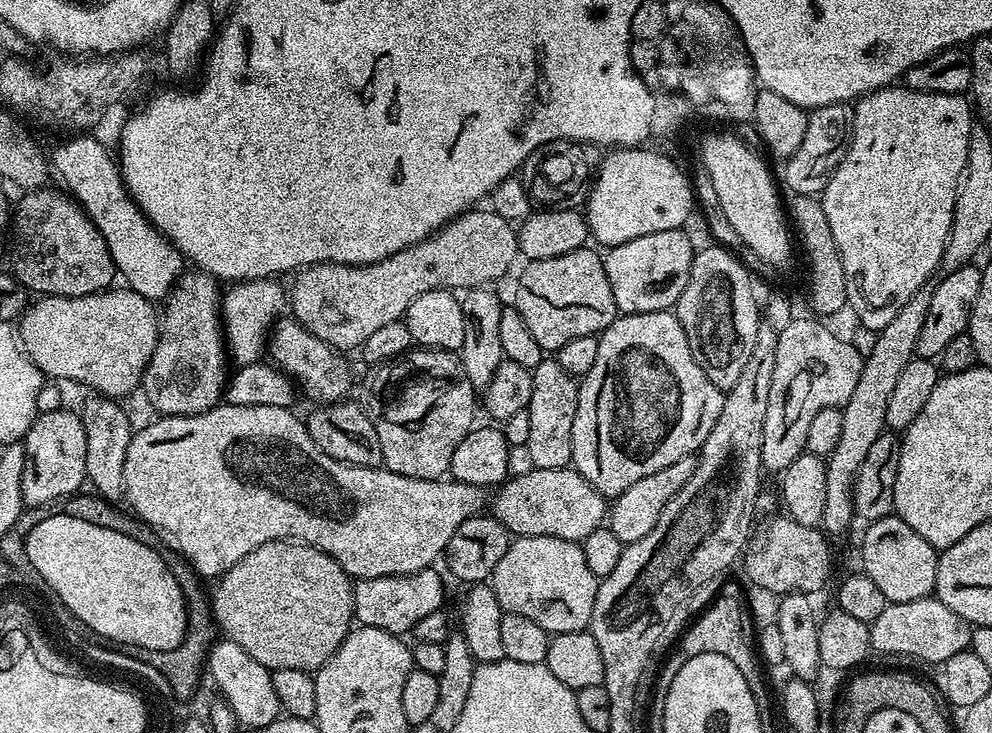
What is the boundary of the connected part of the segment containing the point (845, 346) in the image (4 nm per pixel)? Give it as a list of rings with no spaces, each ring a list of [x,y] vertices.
[[[794,318],[790,322],[790,326],[786,326],[786,330],[782,330],[776,338],[778,342],[778,354],[774,358],[774,378],[770,381],[770,403],[766,406],[766,422],[762,422],[762,450],[760,451],[760,463],[765,469],[768,468],[775,474],[782,474],[786,470],[786,466],[790,466],[790,462],[794,462],[794,458],[801,456],[806,450],[806,434],[810,430],[810,421],[814,419],[821,410],[827,408],[843,409],[846,402],[850,402],[850,394],[854,394],[854,386],[858,386],[858,377],[862,375],[862,366],[864,365],[864,357],[860,356],[858,350],[854,348],[848,338],[843,335],[835,336],[830,329],[827,328],[827,323],[821,322],[819,319],[811,318],[812,320],[800,320]]]

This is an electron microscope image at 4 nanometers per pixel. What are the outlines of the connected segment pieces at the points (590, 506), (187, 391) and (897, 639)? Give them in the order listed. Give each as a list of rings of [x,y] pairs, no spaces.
[[[529,467],[527,471],[505,480],[495,489],[496,497],[490,500],[490,515],[502,522],[513,537],[553,536],[583,542],[605,523],[605,496],[594,490],[575,468],[542,470]]]
[[[185,271],[163,305],[160,336],[142,381],[142,393],[160,416],[208,412],[221,403],[226,388],[226,345],[220,314],[222,292],[216,287],[217,281],[207,272]]]
[[[929,598],[927,600],[915,600],[914,602],[898,602],[897,604],[887,604],[874,618],[870,625],[870,642],[872,652],[881,652],[884,656],[917,656],[920,660],[925,660],[928,666],[942,662],[942,658],[950,658],[950,654],[969,651],[972,643],[973,625],[967,624],[958,614],[950,610],[942,601]]]

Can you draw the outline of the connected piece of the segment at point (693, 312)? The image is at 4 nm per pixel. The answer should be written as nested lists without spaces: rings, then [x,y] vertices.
[[[711,247],[701,252],[699,249],[693,255],[690,278],[686,290],[676,299],[674,315],[679,318],[682,330],[686,330],[694,362],[702,366],[714,386],[727,390],[738,382],[742,366],[746,366],[746,358],[750,358],[750,350],[754,350],[762,308],[752,293],[749,269],[727,248]]]

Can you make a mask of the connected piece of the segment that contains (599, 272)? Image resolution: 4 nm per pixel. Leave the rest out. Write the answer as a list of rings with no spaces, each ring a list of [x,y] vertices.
[[[592,246],[578,250],[570,250],[570,254],[558,254],[558,258],[545,260],[529,260],[523,266],[520,277],[516,280],[516,300],[514,307],[522,314],[522,322],[526,322],[530,334],[534,334],[534,342],[544,349],[545,353],[554,354],[570,338],[594,336],[605,332],[613,324],[618,315],[614,302],[614,290],[610,290],[610,278],[606,278],[606,266],[603,255]]]

